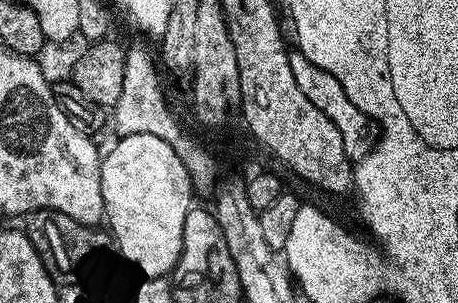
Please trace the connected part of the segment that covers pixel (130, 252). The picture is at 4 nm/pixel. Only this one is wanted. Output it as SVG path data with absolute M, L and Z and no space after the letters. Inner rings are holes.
M140 132L137 135L124 134L118 139L109 153L102 156L99 167L103 212L108 230L116 250L119 249L122 257L141 273L142 278L166 278L175 271L184 245L185 217L193 205L191 195L195 193L191 176L176 149L165 139Z

